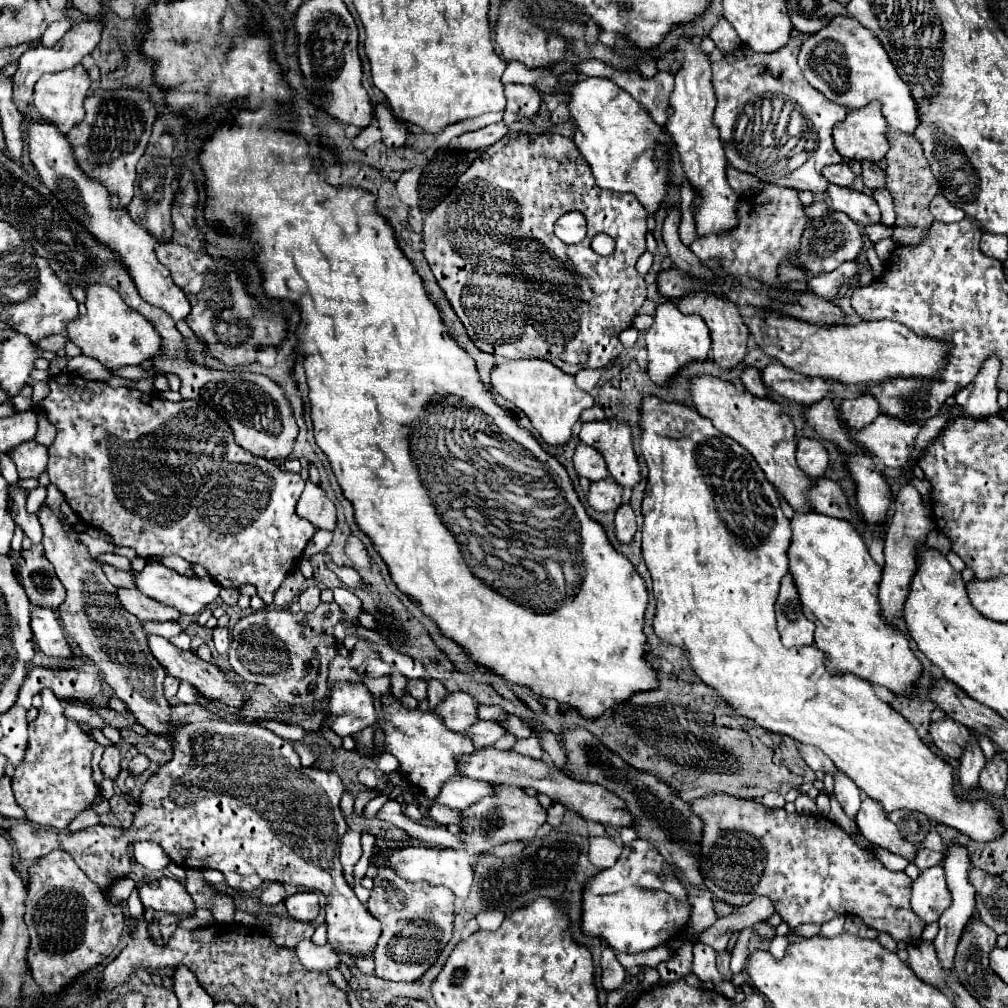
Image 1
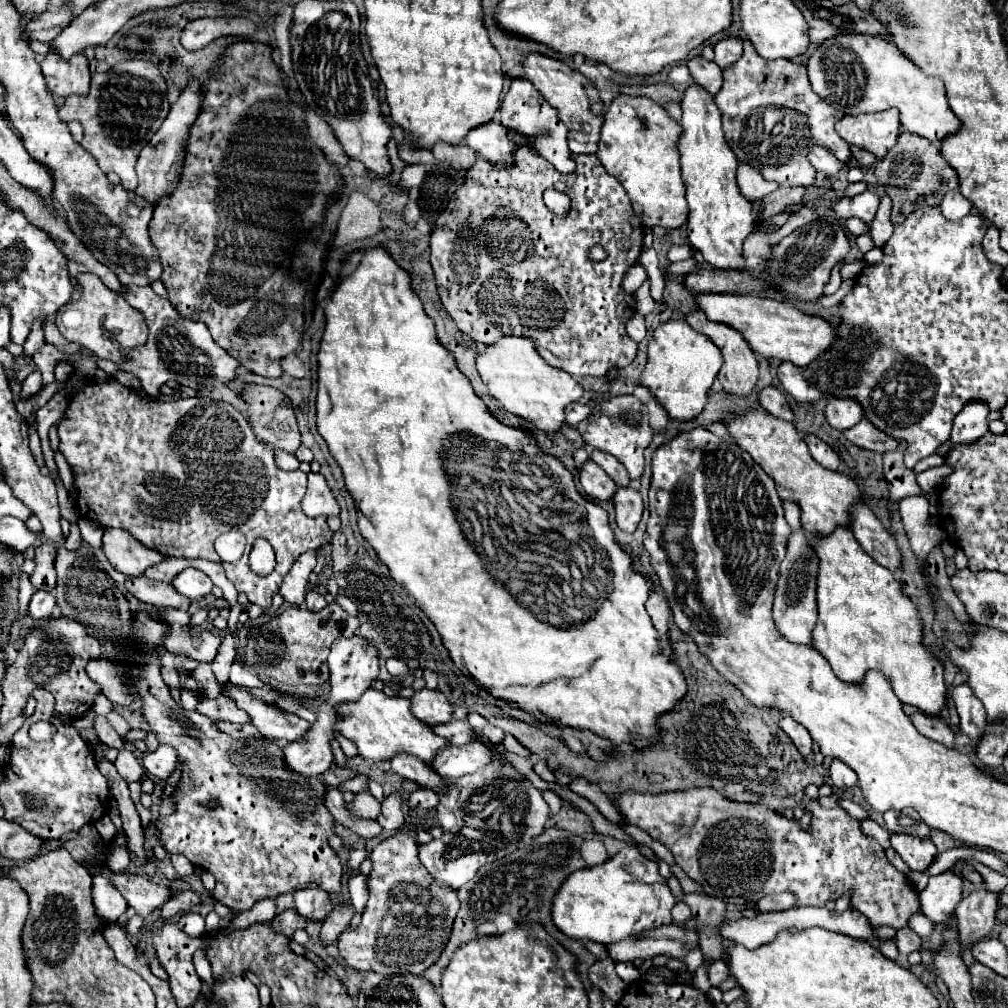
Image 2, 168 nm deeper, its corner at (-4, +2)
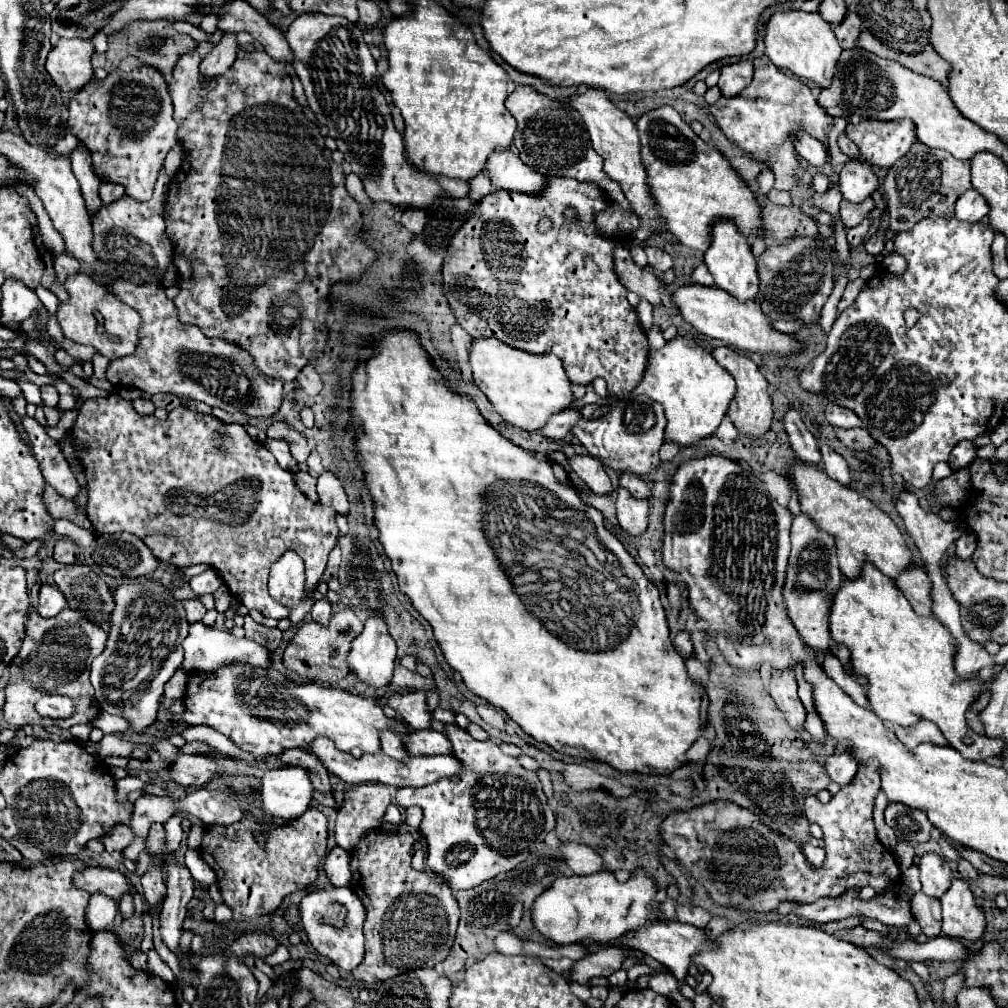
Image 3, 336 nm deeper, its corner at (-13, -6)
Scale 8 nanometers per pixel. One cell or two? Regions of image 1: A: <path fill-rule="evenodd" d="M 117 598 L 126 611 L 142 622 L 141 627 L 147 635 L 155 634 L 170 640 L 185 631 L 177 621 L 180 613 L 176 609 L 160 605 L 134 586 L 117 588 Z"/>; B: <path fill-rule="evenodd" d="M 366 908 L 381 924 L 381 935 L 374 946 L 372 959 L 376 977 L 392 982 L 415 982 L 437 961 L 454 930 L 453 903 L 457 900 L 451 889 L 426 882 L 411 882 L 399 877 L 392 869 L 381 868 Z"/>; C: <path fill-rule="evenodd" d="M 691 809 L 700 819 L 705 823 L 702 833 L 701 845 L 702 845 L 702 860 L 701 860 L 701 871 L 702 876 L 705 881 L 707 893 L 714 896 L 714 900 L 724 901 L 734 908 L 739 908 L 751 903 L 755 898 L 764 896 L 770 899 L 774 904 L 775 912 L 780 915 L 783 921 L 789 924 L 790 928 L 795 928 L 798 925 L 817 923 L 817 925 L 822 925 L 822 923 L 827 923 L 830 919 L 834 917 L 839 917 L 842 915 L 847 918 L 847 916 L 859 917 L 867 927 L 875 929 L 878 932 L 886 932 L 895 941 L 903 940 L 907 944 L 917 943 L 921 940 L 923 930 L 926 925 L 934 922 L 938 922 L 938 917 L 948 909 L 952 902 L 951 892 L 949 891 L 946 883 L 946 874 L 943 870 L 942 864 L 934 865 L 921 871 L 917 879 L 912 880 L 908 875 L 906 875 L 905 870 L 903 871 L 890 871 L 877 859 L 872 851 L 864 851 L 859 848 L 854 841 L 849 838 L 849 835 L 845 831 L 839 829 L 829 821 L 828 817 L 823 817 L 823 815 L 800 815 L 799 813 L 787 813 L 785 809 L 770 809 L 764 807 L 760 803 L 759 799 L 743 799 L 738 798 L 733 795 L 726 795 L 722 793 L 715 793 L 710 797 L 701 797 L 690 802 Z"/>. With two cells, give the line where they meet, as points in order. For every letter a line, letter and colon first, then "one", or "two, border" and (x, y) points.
A: two, border (176, 620), (145, 620), (142, 622)
B: one
C: two, border (913, 880), (909, 904), (912, 910), (928, 923)

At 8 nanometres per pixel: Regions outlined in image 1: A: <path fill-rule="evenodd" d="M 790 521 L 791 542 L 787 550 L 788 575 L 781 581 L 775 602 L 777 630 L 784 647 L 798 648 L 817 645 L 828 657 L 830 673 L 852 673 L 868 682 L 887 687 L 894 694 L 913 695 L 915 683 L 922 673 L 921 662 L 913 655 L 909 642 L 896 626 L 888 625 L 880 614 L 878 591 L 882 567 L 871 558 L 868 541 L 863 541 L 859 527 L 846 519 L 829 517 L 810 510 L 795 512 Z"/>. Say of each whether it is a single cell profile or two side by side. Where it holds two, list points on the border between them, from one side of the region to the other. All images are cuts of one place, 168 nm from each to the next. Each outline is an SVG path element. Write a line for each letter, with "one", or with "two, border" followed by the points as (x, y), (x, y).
A: two, border (789, 573), (796, 589), (801, 611), (815, 625), (813, 632), (814, 644)

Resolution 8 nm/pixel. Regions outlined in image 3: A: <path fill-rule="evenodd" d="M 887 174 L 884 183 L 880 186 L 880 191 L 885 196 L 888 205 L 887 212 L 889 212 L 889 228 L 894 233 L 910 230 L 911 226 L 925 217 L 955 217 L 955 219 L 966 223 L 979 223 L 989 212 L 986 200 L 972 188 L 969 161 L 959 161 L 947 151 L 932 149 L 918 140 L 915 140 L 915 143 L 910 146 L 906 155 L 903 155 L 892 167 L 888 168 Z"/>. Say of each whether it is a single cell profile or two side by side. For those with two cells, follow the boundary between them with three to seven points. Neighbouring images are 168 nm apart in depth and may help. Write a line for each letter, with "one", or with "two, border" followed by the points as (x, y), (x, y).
A: two, border (971, 188), (966, 190), (955, 201), (954, 216)

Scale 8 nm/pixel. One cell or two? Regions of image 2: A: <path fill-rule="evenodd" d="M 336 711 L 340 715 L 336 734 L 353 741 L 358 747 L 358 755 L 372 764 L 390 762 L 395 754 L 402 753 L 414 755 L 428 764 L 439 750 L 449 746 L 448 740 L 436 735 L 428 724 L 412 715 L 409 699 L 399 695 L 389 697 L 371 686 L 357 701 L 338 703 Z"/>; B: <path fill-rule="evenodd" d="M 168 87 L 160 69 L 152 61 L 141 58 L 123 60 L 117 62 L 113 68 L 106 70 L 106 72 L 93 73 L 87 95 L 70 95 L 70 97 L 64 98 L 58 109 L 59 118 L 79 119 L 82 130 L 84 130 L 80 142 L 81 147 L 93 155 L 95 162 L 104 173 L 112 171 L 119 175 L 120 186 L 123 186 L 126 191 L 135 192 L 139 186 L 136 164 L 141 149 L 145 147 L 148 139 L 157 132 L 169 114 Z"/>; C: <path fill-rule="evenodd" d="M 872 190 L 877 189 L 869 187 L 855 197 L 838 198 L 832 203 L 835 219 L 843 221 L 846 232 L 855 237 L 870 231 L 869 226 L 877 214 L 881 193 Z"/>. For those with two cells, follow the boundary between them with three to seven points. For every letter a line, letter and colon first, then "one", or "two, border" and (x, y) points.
A: one
B: one
C: two, border (843, 221), (849, 217), (858, 217), (868, 226)

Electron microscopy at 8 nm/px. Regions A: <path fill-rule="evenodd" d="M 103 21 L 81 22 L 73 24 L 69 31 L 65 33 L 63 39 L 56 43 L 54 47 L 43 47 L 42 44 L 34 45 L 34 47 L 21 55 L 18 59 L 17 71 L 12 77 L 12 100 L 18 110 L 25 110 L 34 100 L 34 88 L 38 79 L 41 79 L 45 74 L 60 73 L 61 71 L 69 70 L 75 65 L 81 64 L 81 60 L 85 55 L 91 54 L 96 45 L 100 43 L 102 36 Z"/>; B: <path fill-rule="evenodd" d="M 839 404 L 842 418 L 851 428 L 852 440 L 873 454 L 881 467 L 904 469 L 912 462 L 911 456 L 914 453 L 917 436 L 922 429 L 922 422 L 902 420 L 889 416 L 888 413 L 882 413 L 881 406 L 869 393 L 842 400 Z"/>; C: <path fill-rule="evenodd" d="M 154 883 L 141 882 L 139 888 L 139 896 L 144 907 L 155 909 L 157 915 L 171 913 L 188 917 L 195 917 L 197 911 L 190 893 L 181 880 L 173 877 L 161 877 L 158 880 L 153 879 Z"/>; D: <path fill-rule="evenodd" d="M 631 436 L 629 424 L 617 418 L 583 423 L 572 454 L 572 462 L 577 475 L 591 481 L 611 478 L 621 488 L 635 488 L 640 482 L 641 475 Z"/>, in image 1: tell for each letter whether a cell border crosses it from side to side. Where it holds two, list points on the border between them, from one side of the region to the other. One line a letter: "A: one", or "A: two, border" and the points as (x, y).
A: one
B: two, border (881, 411), (880, 415), (871, 422), (851, 431)
C: one
D: two, border (577, 441), (579, 440), (591, 445), (600, 454), (604, 459), (608, 477)

